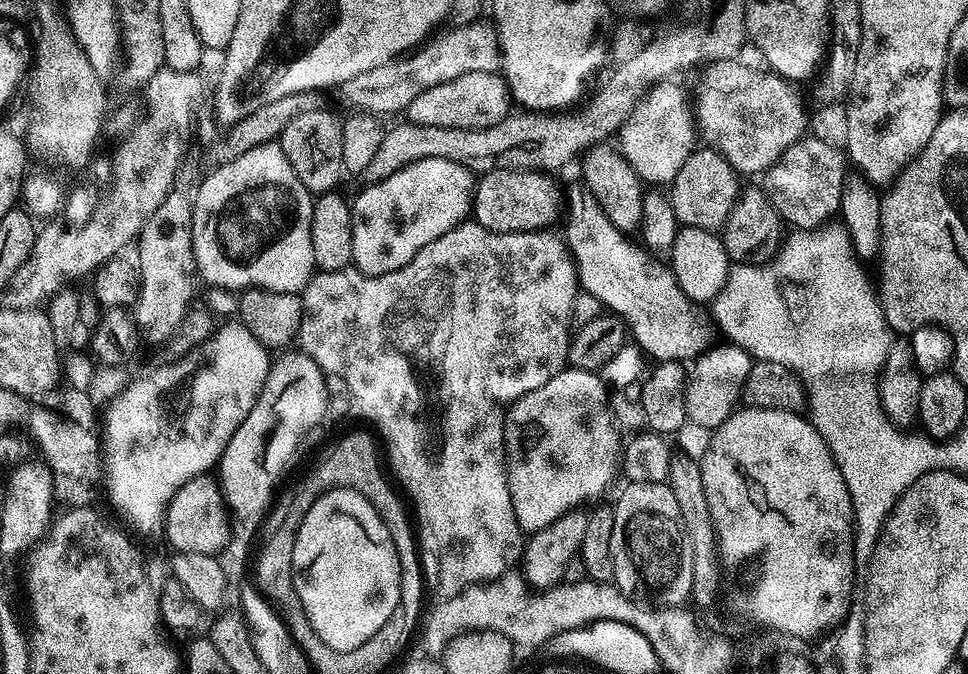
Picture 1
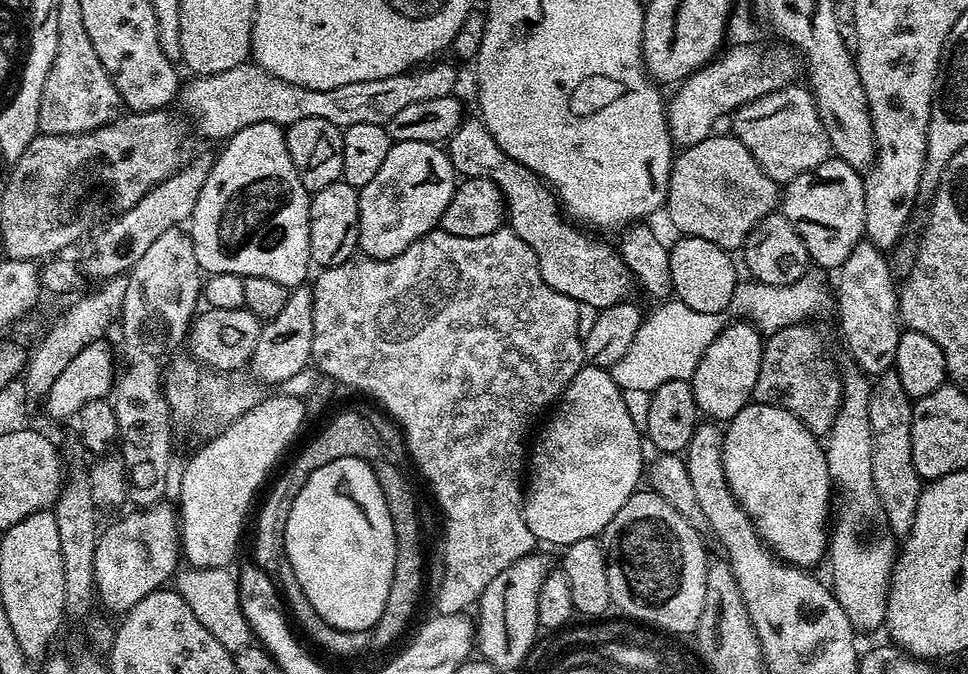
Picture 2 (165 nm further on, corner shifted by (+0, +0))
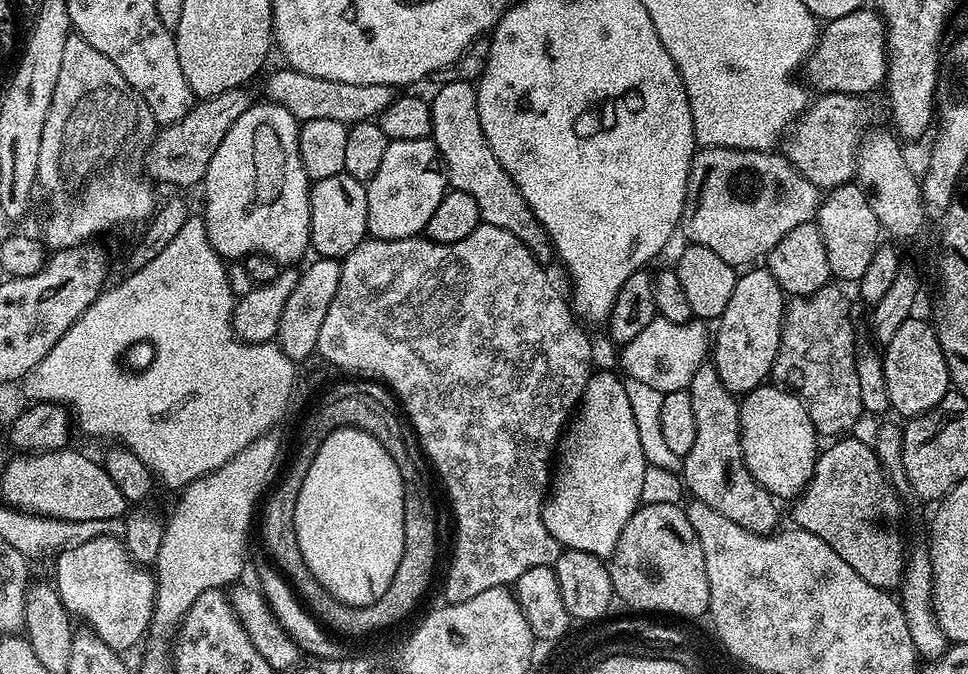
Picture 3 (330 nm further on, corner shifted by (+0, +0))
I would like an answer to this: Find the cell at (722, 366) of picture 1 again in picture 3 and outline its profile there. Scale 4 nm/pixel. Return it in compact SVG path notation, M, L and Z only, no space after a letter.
M752 266L737 275L734 294L714 328L710 360L732 393L743 394L759 388L771 377L774 358L782 338L786 294L767 267Z

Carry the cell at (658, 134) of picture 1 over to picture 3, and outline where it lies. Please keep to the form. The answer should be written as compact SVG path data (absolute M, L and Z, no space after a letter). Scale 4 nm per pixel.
M871 7L860 8L854 14L834 18L823 25L818 43L806 61L807 83L817 93L841 92L867 97L888 79L888 33L884 18Z

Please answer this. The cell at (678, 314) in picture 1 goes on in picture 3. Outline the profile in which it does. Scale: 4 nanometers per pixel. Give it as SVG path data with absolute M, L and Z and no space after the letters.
M449 79L449 84L444 84L433 96L430 96L430 107L432 109L432 134L431 141L440 152L440 158L444 161L444 166L448 174L448 183L453 189L462 194L470 194L474 202L478 202L481 221L490 226L505 228L518 242L522 242L534 254L534 258L541 262L551 261L554 256L552 241L549 240L544 227L538 222L538 218L529 208L526 198L514 186L510 174L502 170L498 158L494 158L494 150L490 150L486 134L480 125L478 118L478 98L476 97L476 84L471 80Z

